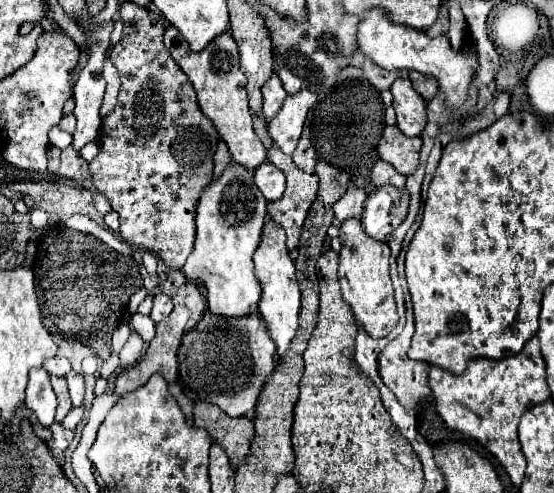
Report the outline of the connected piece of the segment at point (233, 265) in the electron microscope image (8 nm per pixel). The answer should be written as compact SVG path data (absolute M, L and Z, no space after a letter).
M231 162L223 174L201 192L195 210L195 248L181 272L187 280L199 280L205 284L209 312L219 316L243 316L255 312L261 290L253 276L251 256L259 246L261 226L267 218L267 200L259 194L259 188L253 182L253 172Z

